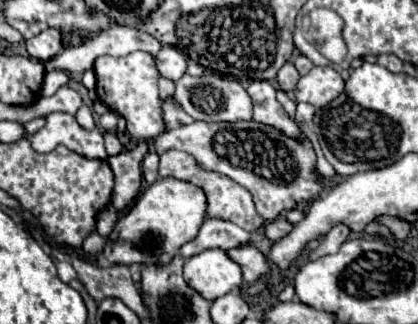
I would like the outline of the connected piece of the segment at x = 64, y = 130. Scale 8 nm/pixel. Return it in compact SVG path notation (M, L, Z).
M53 112L47 116L45 126L31 138L31 146L37 152L51 152L59 144L67 146L69 150L85 156L85 158L99 158L105 160L105 144L103 144L103 132L99 130L83 130L75 116L65 112Z

